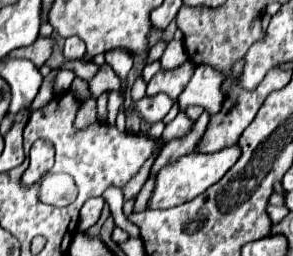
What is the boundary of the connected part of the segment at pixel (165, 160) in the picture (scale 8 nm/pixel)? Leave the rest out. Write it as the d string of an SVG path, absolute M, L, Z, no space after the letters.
M203 111L203 113L201 113L201 117L193 123L193 127L191 127L191 131L189 131L187 135L183 135L183 137L179 137L179 139L173 139L173 141L169 141L169 143L161 149L159 157L155 159L153 169L151 169L151 175L157 175L157 173L161 171L161 167L165 167L165 165L173 163L177 157L191 153L191 151L195 149L195 143L203 137L203 133L205 133L205 129L207 129L209 117L211 117L211 115L209 115L207 111Z

